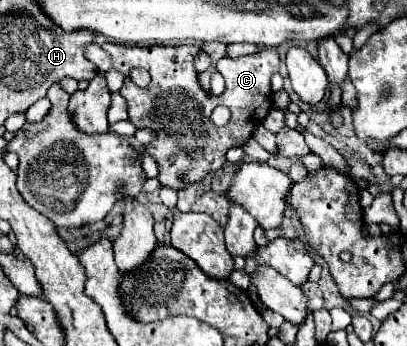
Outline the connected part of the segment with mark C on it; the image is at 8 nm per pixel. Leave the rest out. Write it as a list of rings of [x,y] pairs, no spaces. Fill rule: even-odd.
[[[104,43],[102,49],[112,57],[114,69],[126,77],[120,93],[128,101],[130,121],[138,129],[152,129],[158,133],[158,137],[144,147],[146,153],[158,163],[158,181],[162,187],[182,191],[202,181],[206,173],[218,171],[226,161],[226,151],[230,147],[244,145],[250,139],[254,127],[262,123],[262,119],[270,111],[270,77],[278,71],[280,65],[280,57],[274,49],[262,49],[254,55],[244,55],[236,59],[220,59],[216,67],[226,79],[226,89],[218,97],[206,93],[199,84],[194,57],[201,51],[200,46],[126,47],[116,43]],[[134,67],[142,67],[150,73],[152,81],[148,87],[142,89],[130,81],[128,75]],[[218,105],[228,105],[232,111],[230,123],[226,123],[224,127],[214,127],[210,121],[210,115]]]

